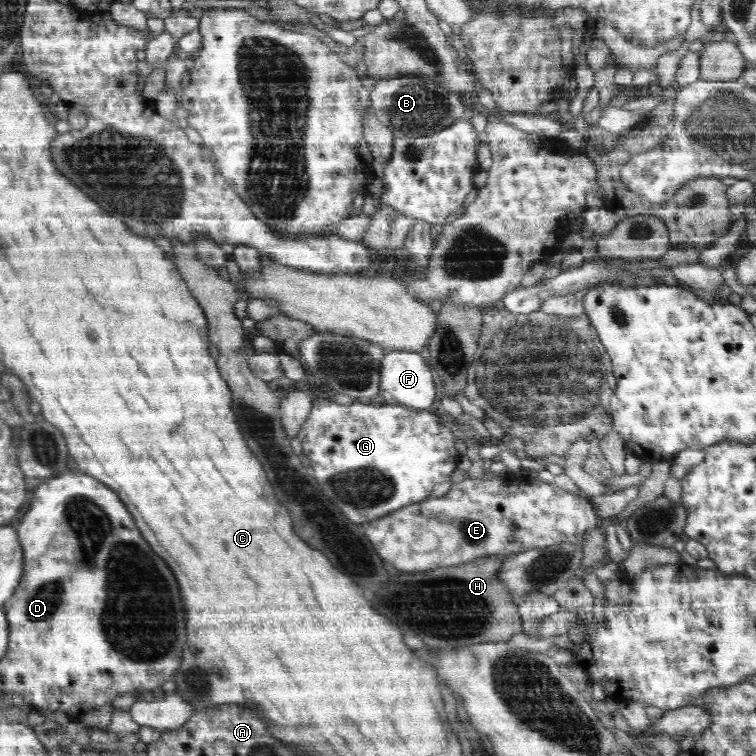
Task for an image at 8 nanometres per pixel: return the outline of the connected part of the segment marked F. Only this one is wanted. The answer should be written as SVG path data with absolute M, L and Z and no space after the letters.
M385 350L380 367L381 389L388 392L390 401L416 408L416 410L428 410L434 404L436 388L434 378L432 378L432 369L420 353Z

